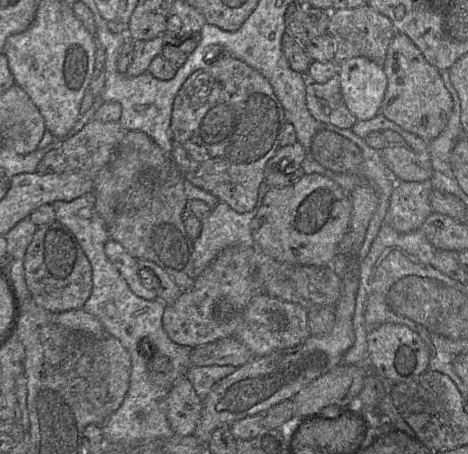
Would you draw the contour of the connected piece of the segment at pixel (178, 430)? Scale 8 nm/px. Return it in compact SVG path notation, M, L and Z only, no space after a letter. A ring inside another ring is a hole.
M185 376L170 388L165 398L165 412L176 435L194 433L202 413L202 400Z

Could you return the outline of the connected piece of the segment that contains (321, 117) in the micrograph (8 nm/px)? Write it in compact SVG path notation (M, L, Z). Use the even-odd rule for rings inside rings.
M339 72L325 83L308 82L306 105L317 121L338 128L351 129L358 121L343 100Z

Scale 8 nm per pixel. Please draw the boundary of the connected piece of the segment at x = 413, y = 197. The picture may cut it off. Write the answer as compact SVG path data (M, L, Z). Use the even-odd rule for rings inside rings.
M398 181L391 193L384 223L399 233L420 229L426 218L433 212L429 199L433 189L429 181Z

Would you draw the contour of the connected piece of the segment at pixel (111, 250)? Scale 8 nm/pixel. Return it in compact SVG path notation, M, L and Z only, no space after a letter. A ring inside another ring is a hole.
M108 239L104 245L104 252L134 294L146 300L154 300L157 298L155 291L142 284L138 275L136 259L130 256L121 244L112 239Z

